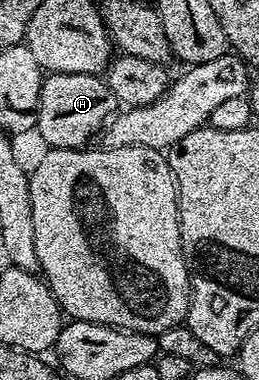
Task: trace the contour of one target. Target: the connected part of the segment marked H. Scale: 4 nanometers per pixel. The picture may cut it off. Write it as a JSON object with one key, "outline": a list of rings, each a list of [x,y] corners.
{"outline":[[[52,73],[42,83],[36,133],[42,136],[43,143],[50,149],[80,149],[89,146],[90,136],[94,132],[97,134],[111,120],[114,108],[116,102],[112,91],[101,76],[93,73]]]}

